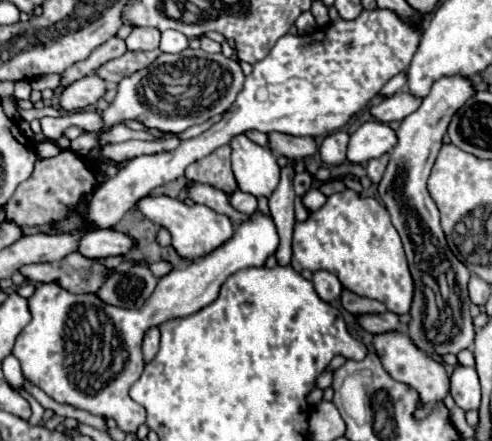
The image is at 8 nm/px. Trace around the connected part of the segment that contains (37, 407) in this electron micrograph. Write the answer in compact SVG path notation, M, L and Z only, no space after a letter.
M19 388L18 392L30 403L32 416L29 418L28 422L31 425L40 424L45 409L24 388Z

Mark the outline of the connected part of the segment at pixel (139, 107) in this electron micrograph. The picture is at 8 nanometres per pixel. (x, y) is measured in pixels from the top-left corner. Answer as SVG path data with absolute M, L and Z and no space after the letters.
M191 48L183 50L181 54L161 54L151 66L137 70L119 82L115 100L101 112L103 128L97 132L83 130L77 138L71 140L69 150L79 156L87 156L91 148L99 144L101 134L109 132L113 126L125 120L139 120L149 128L159 128L173 134L183 132L193 124L203 124L211 116L223 114L235 102L239 88L243 88L243 80L245 76L241 66L223 54L207 54L203 50Z

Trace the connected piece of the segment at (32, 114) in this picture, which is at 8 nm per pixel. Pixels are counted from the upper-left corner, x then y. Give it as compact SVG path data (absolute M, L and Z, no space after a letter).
M11 96L11 100L13 100L13 104L15 104L15 108L19 110L21 114L21 118L25 119L28 122L31 122L35 119L41 119L43 116L61 116L61 112L59 110L55 110L55 108L49 108L49 106L45 106L45 108L32 108L29 109L28 112L19 108L19 104L17 104L17 100Z

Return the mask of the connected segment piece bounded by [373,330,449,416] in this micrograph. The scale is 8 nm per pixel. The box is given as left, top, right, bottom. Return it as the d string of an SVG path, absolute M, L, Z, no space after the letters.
M393 330L393 332L385 332L385 334L375 334L373 336L373 346L375 346L379 358L383 360L383 366L387 368L387 372L395 380L405 382L419 392L423 408L419 408L415 412L415 416L425 416L449 392L449 376L445 372L445 366L441 362L433 360L431 356L419 352L419 348L415 348L415 344L411 344L411 338L405 332Z

